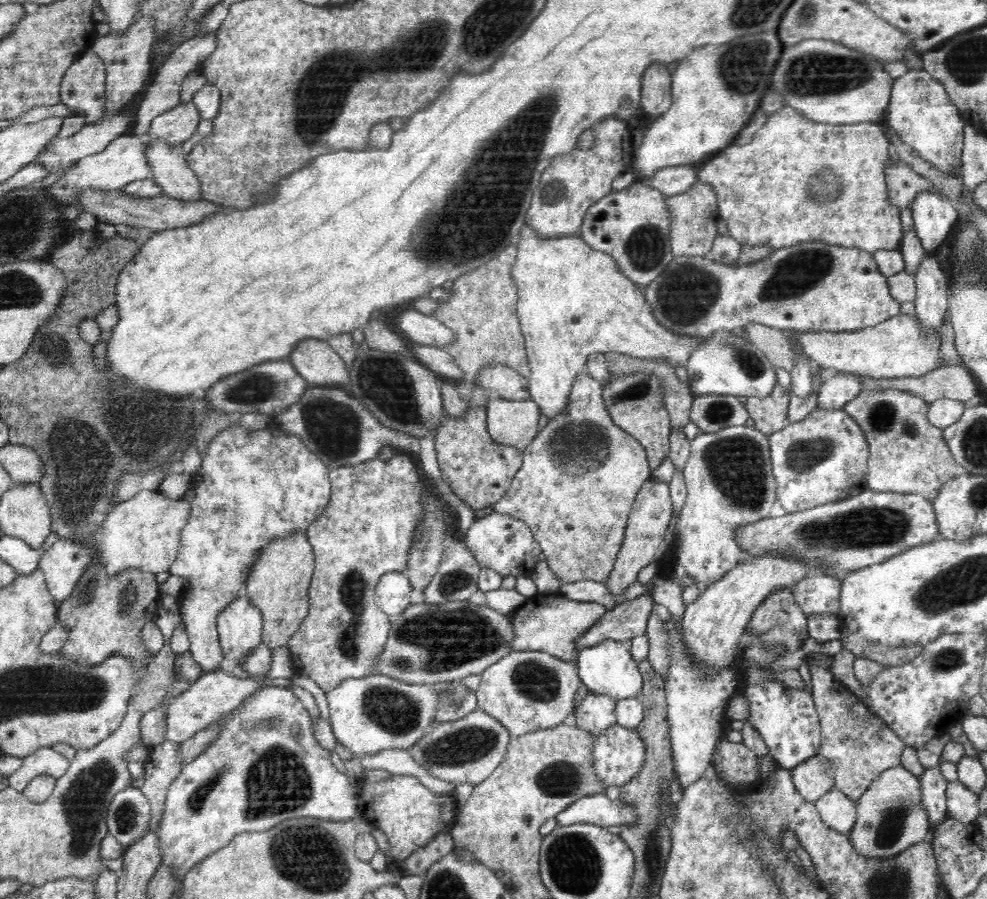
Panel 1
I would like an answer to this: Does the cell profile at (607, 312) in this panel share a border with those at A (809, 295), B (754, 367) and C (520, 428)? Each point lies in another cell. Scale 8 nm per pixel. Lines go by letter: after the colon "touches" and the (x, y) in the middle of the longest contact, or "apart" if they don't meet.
A: touches (661, 324)
B: touches (691, 351)
C: touches (536, 404)

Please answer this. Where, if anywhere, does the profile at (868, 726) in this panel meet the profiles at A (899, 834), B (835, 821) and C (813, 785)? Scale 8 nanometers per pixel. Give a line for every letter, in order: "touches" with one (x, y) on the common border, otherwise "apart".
A: touches (877, 777)
B: touches (845, 794)
C: touches (831, 767)

